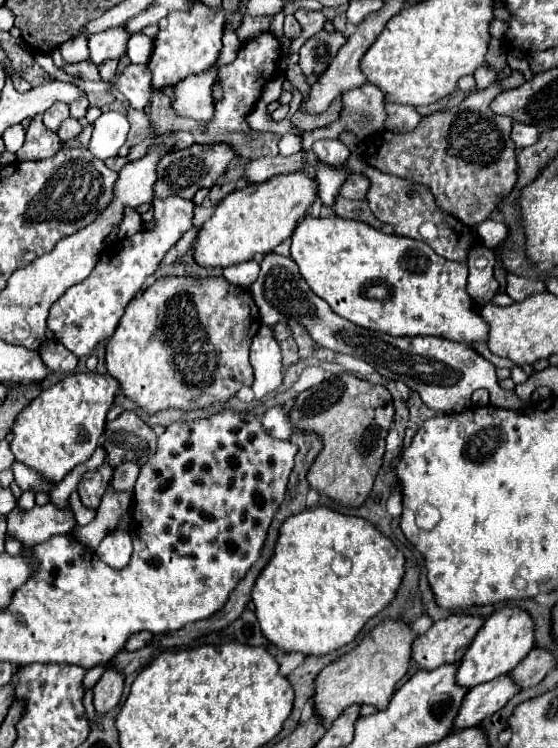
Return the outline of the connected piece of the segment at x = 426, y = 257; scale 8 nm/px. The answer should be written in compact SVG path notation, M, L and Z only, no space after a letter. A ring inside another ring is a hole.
M336 215L326 219L304 217L292 235L292 259L300 267L300 273L310 289L322 297L334 309L334 313L346 317L350 323L360 325L362 329L390 333L392 337L434 335L468 345L476 341L486 343L488 325L482 321L482 315L476 311L466 291L468 267L440 257L424 241L386 235L366 223L342 219Z

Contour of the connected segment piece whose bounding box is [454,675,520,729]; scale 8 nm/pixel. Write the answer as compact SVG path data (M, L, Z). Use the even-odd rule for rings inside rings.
M512 675L498 677L498 681L488 681L486 685L478 685L470 689L454 721L456 729L480 725L486 717L492 717L518 693L520 693L520 687L516 681L512 681Z

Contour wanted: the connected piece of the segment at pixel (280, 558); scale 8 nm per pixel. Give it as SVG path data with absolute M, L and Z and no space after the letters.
M318 505L288 517L278 533L270 563L252 587L252 601L262 633L284 651L304 655L326 655L352 643L360 629L380 613L396 595L404 577L404 555L370 521L342 515L326 505Z

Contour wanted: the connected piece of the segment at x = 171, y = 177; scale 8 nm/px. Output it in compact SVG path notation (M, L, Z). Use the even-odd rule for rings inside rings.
M192 145L188 149L166 153L162 161L158 161L158 181L154 185L154 197L166 199L168 195L178 195L184 199L192 199L198 189L210 189L216 179L224 173L226 165L234 157L234 151L228 145Z

